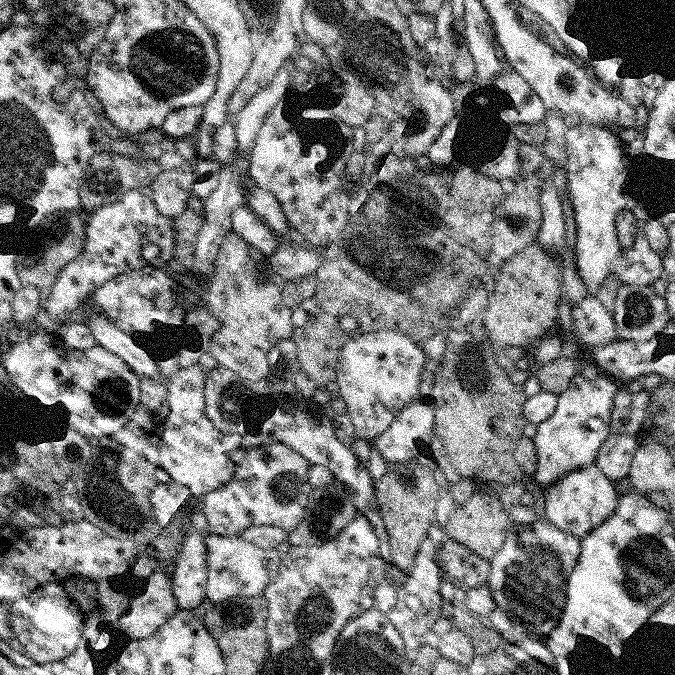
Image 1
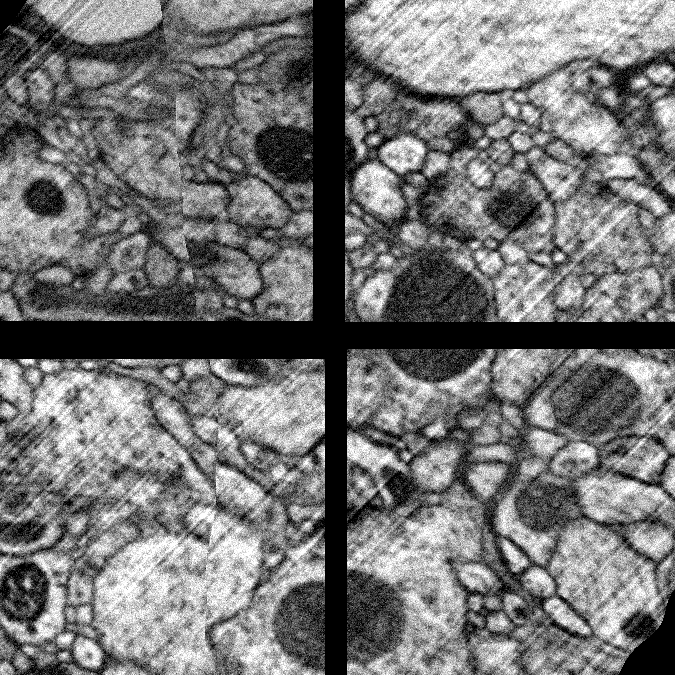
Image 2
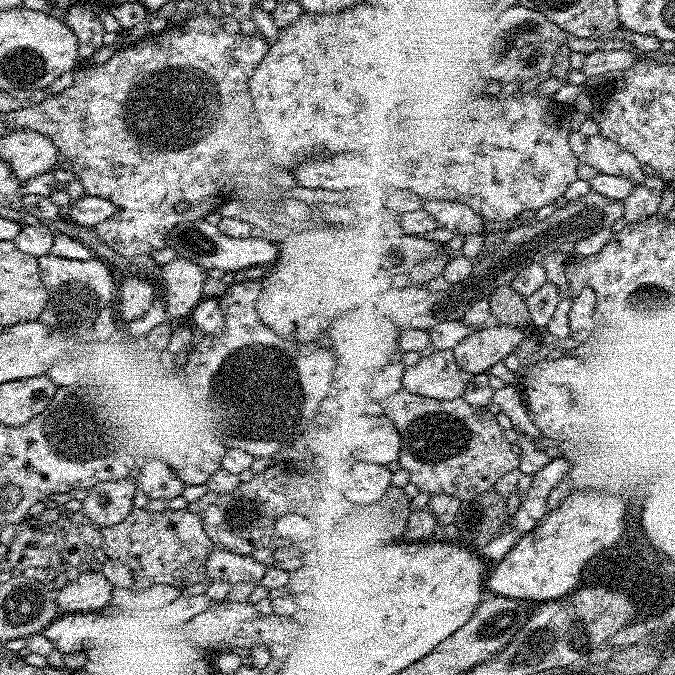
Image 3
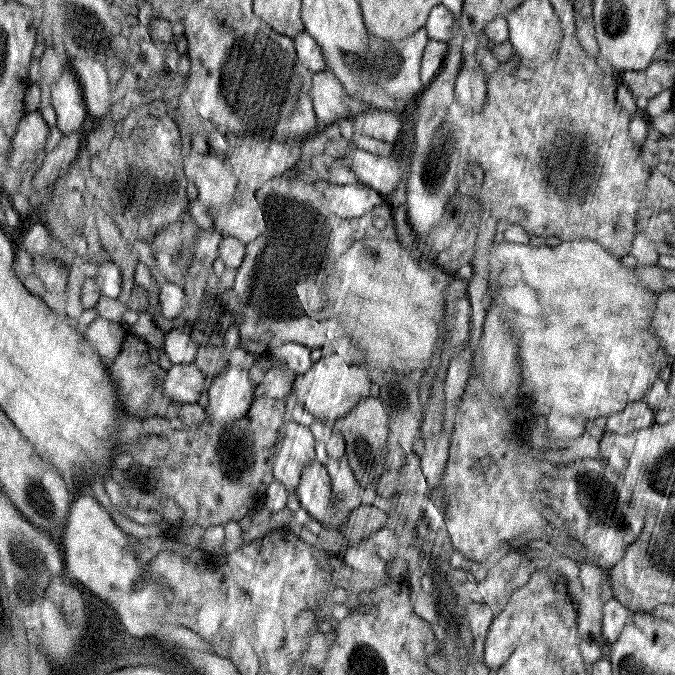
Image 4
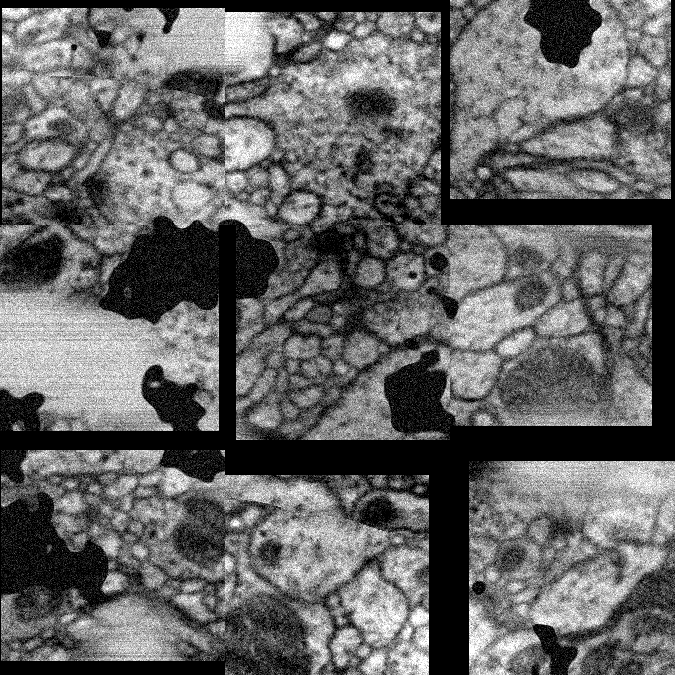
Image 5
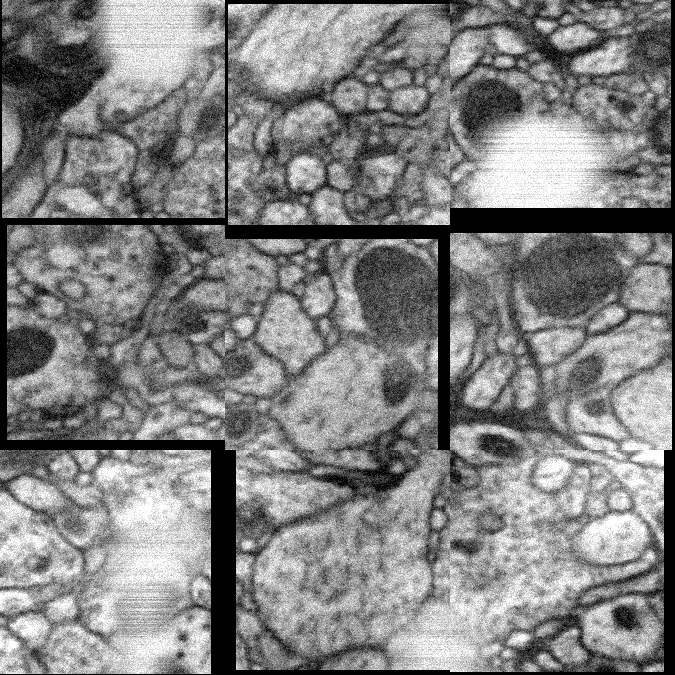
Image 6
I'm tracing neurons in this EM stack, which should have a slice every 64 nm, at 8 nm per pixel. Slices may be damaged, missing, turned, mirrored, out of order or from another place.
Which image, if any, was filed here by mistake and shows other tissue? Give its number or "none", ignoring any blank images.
1

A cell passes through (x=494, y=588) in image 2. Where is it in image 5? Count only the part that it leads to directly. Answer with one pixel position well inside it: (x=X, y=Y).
(x=302, y=208)

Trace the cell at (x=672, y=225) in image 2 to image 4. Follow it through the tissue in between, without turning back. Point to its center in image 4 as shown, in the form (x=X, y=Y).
(x=98, y=101)

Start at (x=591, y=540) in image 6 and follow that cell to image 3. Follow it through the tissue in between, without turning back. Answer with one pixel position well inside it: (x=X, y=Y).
(x=32, y=153)

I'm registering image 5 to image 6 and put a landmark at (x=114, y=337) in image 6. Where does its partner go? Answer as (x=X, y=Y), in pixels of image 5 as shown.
(x=143, y=113)

